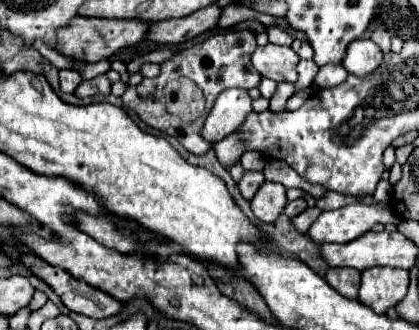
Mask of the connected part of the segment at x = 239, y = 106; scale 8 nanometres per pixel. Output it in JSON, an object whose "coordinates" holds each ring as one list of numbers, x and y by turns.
{"coordinates":[[227,89,223,91,211,109,211,113,205,119,205,125,201,129,201,135,209,143,217,143,225,139,227,135,235,133,239,125,247,119,247,115,253,111,251,97,245,89]]}

